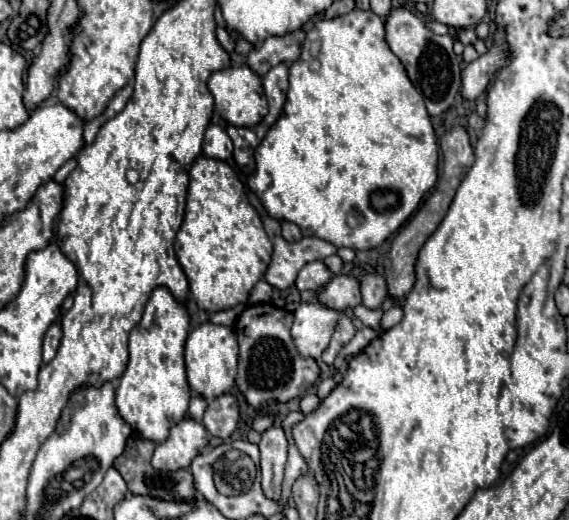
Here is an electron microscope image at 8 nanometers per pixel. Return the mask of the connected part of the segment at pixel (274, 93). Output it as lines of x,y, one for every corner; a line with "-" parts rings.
281,63
281,65
273,67
263,77
263,87
265,87
265,97
269,101
269,113
261,121
261,125
269,129
279,119
279,115
283,111
283,105
285,105
285,91
289,87
289,83
287,83
287,63

